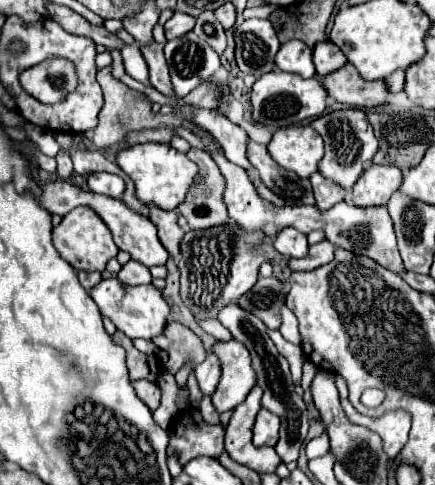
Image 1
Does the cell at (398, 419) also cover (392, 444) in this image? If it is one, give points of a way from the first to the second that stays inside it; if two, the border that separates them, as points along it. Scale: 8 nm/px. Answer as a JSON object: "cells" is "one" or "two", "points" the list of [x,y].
{"cells":"one","points":[[393,432]]}

